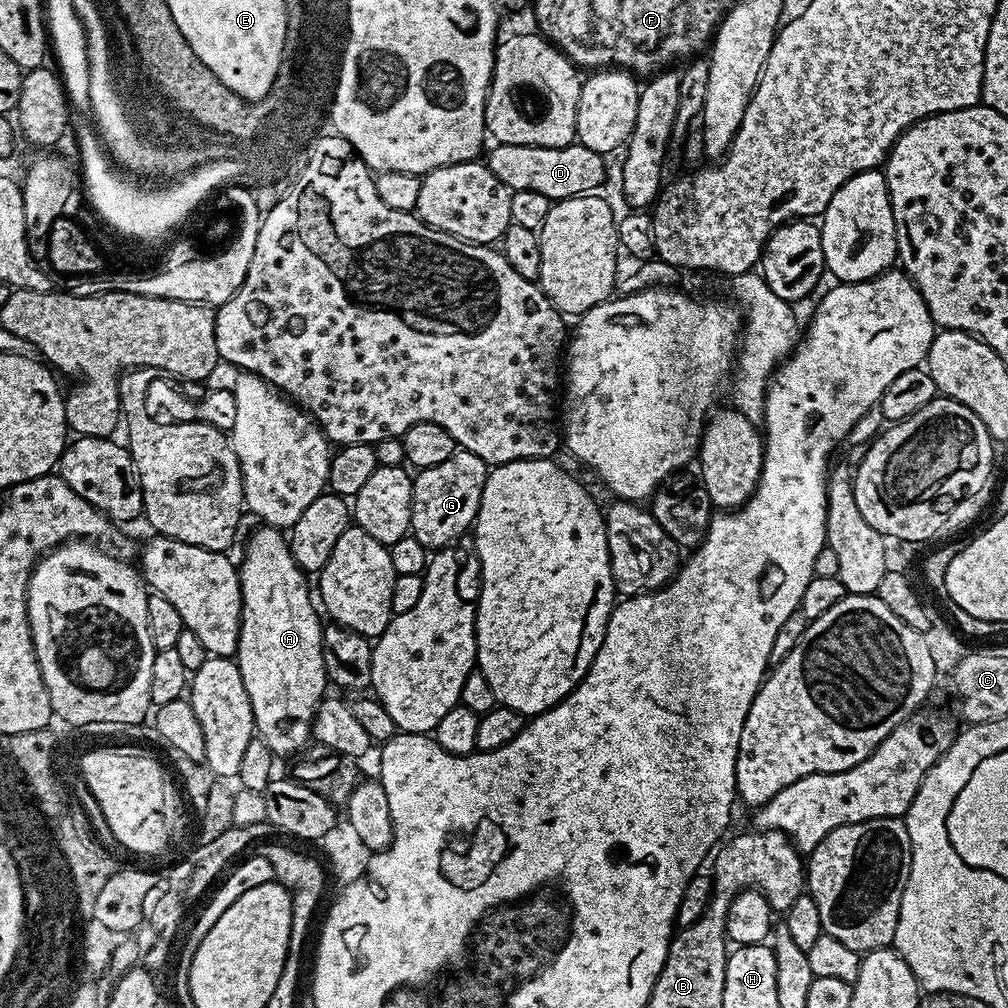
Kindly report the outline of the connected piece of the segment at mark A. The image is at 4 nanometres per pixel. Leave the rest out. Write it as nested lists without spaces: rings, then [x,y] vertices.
[[[260,526],[260,529],[253,534],[248,540],[248,545],[244,548],[244,557],[238,560],[238,571],[240,574],[240,593],[242,594],[242,614],[240,615],[240,641],[236,647],[235,661],[240,667],[242,674],[242,682],[246,686],[246,694],[250,698],[250,706],[254,714],[254,722],[256,723],[255,735],[266,742],[266,746],[270,746],[273,757],[288,756],[291,752],[299,753],[301,750],[309,747],[312,735],[312,719],[316,717],[316,710],[320,707],[321,700],[325,699],[326,690],[329,691],[330,685],[328,675],[326,674],[326,666],[322,662],[322,616],[318,611],[317,605],[314,603],[314,596],[308,593],[308,584],[306,574],[296,565],[292,557],[292,551],[288,549],[288,542],[285,533],[278,528],[269,528]]]

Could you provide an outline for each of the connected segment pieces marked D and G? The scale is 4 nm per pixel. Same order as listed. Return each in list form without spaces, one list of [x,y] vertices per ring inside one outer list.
[[[579,142],[557,148],[497,143],[493,143],[491,147],[487,149],[487,152],[489,151],[486,157],[488,169],[494,174],[494,178],[498,178],[513,192],[538,190],[538,194],[546,194],[548,200],[555,202],[595,193],[599,189],[596,187],[604,180],[605,157],[599,152],[582,146]]]
[[[463,450],[456,451],[450,458],[446,458],[446,462],[442,462],[439,466],[419,469],[412,481],[411,535],[416,536],[418,542],[422,542],[422,546],[429,550],[442,548],[459,541],[456,539],[467,528],[469,531],[476,523],[476,515],[482,502],[482,490],[486,486],[489,471],[489,465],[485,464],[482,458],[478,458],[478,454],[470,454]]]

